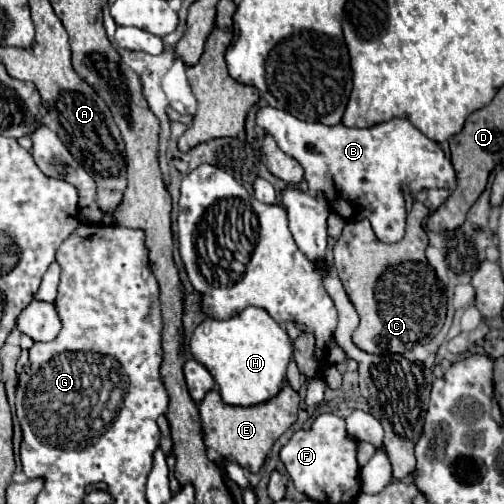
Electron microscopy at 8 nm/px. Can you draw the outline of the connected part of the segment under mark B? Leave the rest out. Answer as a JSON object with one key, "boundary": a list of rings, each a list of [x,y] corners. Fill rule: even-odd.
{"boundary":[[[261,107],[257,125],[273,135],[283,153],[301,163],[311,195],[323,193],[331,211],[347,221],[369,219],[377,239],[383,243],[401,241],[405,233],[407,213],[401,185],[409,185],[411,193],[437,187],[453,191],[457,185],[455,169],[443,149],[407,119],[391,119],[367,129],[349,129],[341,123],[329,127],[301,121],[281,109]]]}

